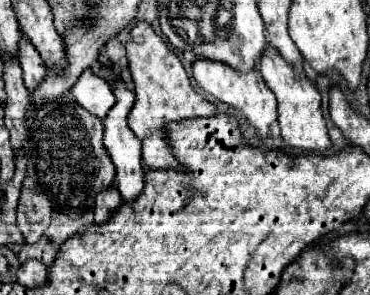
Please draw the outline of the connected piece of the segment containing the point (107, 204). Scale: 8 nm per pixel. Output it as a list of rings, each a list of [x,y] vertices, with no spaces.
[[[114,185],[100,191],[96,195],[96,213],[94,213],[96,219],[94,219],[94,223],[104,225],[118,211],[120,205],[122,205],[122,197],[120,197],[120,193],[118,193],[118,189]]]

